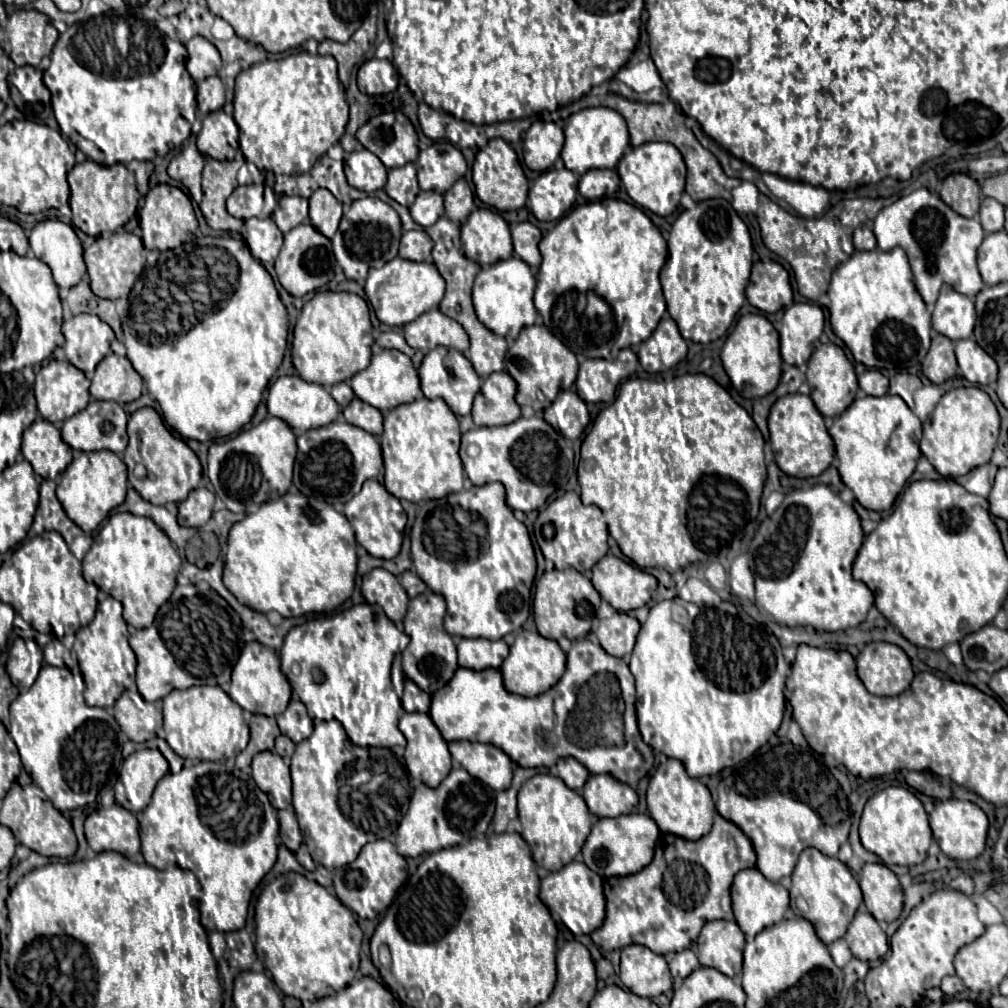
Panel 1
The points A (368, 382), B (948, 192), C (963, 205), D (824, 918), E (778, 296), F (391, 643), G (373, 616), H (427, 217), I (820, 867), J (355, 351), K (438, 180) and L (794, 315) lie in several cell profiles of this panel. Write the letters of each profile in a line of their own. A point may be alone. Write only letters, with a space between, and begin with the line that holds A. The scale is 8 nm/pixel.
A
B C
D I
E
F G
H
J
K
L

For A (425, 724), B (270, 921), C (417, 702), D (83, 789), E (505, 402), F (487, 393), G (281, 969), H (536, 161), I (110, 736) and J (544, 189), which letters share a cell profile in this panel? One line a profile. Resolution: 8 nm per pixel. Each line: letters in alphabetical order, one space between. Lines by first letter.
A
B G
C
D I
E F
H
J

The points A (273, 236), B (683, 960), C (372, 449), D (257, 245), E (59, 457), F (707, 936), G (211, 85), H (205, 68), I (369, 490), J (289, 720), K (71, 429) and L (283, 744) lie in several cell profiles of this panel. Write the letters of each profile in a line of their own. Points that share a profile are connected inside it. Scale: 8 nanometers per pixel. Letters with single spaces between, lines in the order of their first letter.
A D
B
C
E
F
G
H
I
J
K
L

